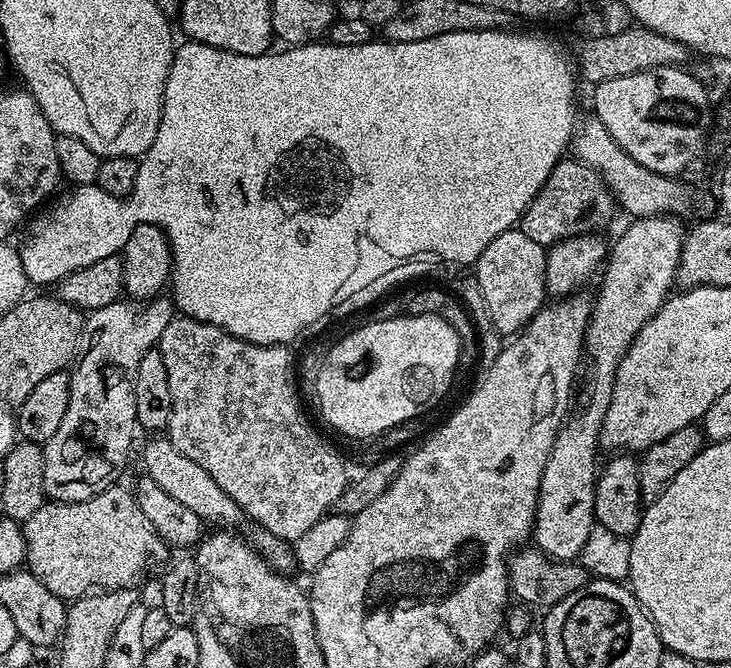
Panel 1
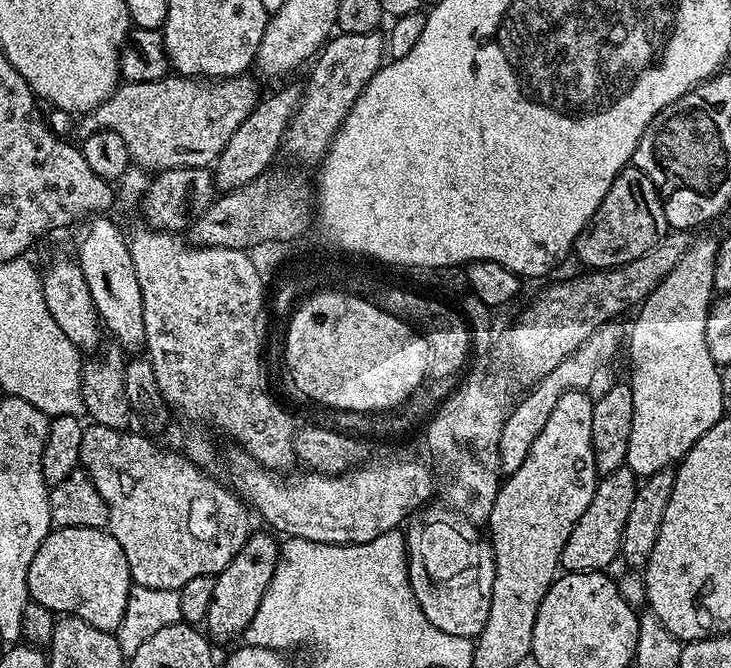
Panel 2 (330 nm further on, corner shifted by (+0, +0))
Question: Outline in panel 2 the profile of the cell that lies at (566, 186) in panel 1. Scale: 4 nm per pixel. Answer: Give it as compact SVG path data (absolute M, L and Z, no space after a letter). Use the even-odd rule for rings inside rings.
M629 166L616 175L610 190L606 190L606 198L602 198L598 210L592 215L592 221L580 232L574 245L574 256L588 270L626 266L654 250L668 231L664 203L654 182L650 182L642 170Z

